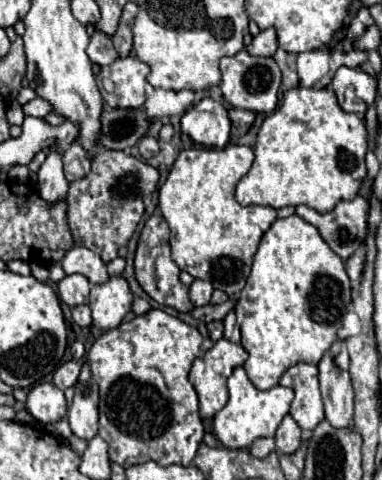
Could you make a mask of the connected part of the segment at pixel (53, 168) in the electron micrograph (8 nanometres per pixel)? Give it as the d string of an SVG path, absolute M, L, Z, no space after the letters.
M57 146L51 148L51 154L43 162L43 166L39 168L37 176L39 176L39 180L37 180L39 194L47 204L57 204L57 202L65 200L67 190L69 190L69 182L63 174L61 152L57 150Z

